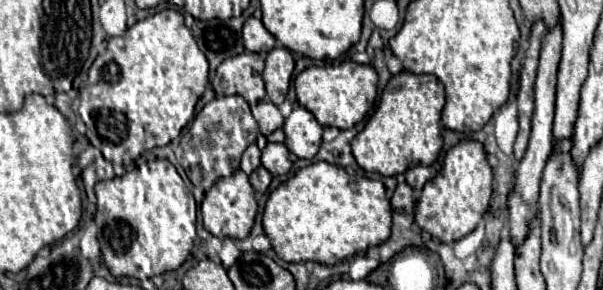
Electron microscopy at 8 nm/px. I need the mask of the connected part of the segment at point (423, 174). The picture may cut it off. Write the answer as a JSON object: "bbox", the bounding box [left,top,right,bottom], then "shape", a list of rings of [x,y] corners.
{"bbox":[406,165,436,191],"shape":[[[416,165],[412,169],[406,171],[406,183],[414,189],[420,191],[424,187],[424,183],[428,183],[430,179],[436,177],[436,169],[434,167],[424,167],[424,165]]]}

